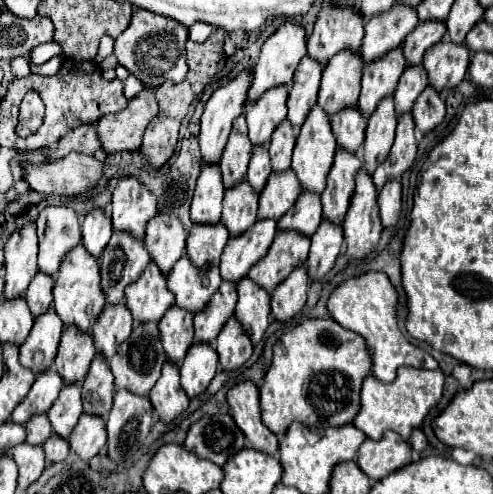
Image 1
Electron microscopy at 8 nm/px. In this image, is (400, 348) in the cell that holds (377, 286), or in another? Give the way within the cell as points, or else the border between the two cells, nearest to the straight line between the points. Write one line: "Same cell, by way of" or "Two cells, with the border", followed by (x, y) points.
Same cell, by way of (382, 318), (388, 333)

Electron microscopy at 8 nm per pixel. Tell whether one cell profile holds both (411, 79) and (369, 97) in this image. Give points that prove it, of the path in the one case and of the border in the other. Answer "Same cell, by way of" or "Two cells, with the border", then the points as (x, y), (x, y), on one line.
Two cells, with the border (392, 96), (395, 94), (396, 86), (398, 85), (400, 76), (404, 73), (404, 68), (407, 65)

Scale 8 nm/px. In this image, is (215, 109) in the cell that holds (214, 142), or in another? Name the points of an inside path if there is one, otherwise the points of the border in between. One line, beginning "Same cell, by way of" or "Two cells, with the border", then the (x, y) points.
Same cell, by way of (214, 126)

